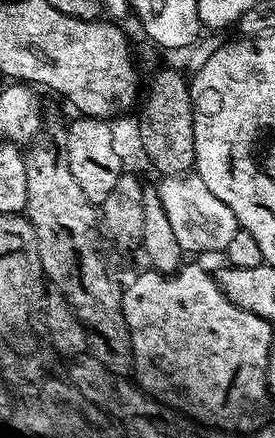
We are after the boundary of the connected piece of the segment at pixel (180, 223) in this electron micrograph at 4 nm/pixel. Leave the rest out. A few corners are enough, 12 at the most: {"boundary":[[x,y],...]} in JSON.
{"boundary":[[195,173],[160,179],[184,253],[227,252],[238,224]]}

